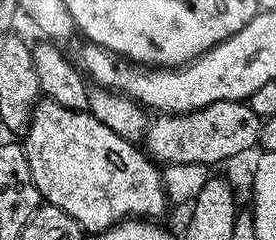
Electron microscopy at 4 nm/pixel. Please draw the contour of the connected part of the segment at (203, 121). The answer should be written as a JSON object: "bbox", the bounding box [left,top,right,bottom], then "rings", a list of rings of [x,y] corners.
{"bbox":[143,102,258,164],"rings":[[[215,102],[206,108],[195,110],[192,114],[153,117],[156,119],[147,123],[148,135],[145,136],[143,145],[147,153],[160,164],[223,163],[224,159],[234,156],[234,152],[243,152],[258,142],[255,133],[248,134],[248,126],[244,122],[237,124],[236,134],[224,134],[224,110],[225,103]]]}

